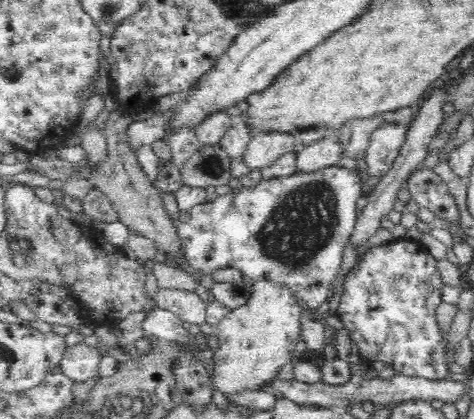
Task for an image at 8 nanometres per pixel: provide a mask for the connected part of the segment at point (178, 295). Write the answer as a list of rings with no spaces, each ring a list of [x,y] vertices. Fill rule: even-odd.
[[[160,288],[155,300],[159,308],[176,314],[183,322],[206,323],[207,304],[196,292]]]

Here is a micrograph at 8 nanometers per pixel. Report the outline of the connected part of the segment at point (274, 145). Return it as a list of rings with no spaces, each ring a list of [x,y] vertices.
[[[260,132],[248,141],[243,154],[244,164],[251,170],[258,170],[274,164],[280,156],[292,152],[295,134],[283,132]]]

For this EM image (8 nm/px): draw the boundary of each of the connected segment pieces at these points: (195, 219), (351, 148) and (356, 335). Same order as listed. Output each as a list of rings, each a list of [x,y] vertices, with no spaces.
[[[337,165],[320,168],[314,174],[296,172],[284,178],[262,179],[254,187],[238,185],[213,201],[190,208],[190,212],[179,212],[173,222],[182,243],[180,253],[185,256],[188,265],[198,272],[212,274],[214,269],[234,268],[251,282],[269,279],[287,284],[308,306],[301,330],[307,352],[321,353],[326,344],[324,325],[317,322],[312,314],[329,299],[332,282],[342,268],[344,250],[350,246],[350,238],[354,234],[358,218],[356,200],[363,195],[363,181],[357,169]]]
[[[380,113],[370,118],[349,120],[342,124],[339,129],[335,130],[341,156],[348,156],[352,160],[364,160],[370,136],[390,121],[392,120],[388,115]]]
[[[398,238],[384,245],[372,246],[359,255],[356,266],[345,278],[345,289],[337,314],[360,359],[382,361],[392,367],[395,374],[404,373],[406,376],[432,380],[450,378],[449,366],[453,360],[448,357],[448,342],[442,337],[436,323],[436,310],[443,302],[444,286],[437,260],[419,241]]]

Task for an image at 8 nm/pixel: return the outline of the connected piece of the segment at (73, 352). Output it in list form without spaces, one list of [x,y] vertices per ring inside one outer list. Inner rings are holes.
[[[84,342],[68,347],[59,362],[61,373],[76,382],[86,382],[98,376],[101,354],[97,347],[89,347]]]

